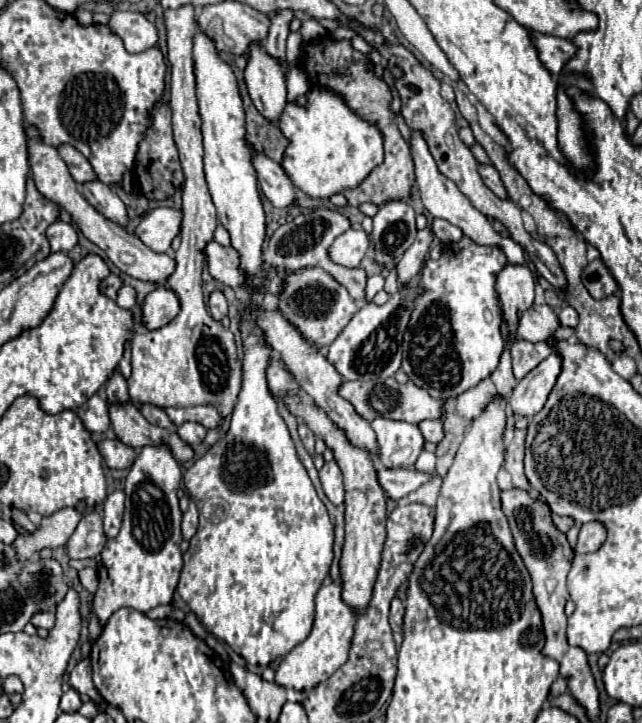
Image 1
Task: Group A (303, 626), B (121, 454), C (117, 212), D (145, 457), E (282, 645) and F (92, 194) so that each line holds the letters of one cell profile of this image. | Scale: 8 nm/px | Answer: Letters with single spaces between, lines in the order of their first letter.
A E
B
C F
D

